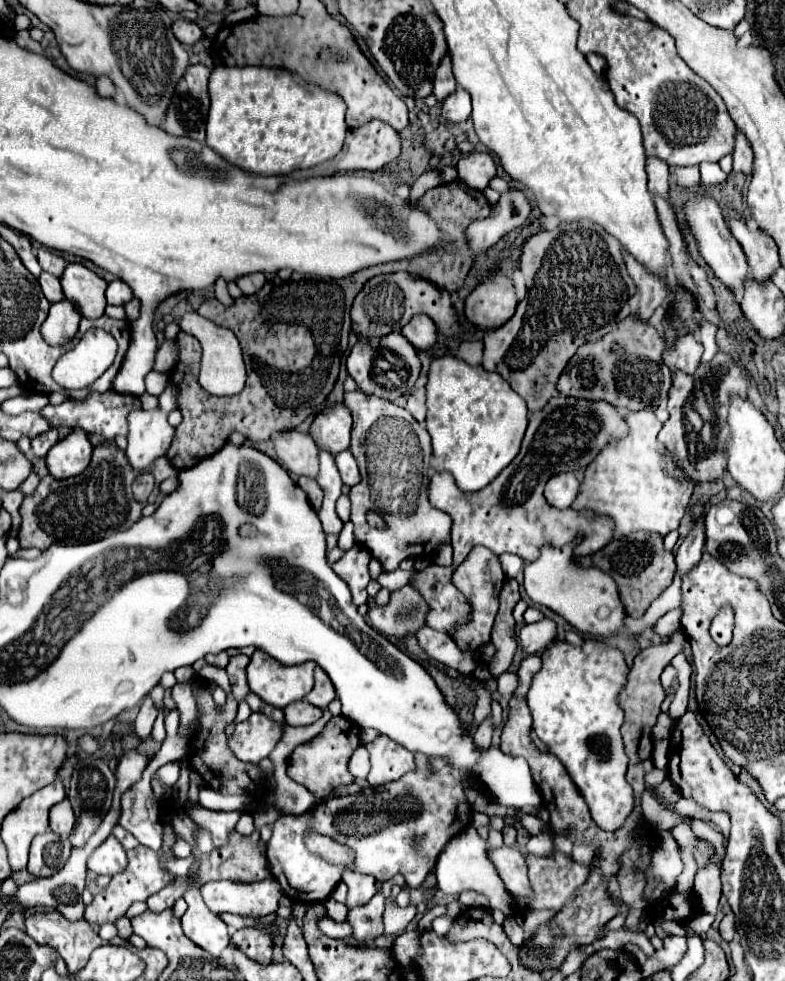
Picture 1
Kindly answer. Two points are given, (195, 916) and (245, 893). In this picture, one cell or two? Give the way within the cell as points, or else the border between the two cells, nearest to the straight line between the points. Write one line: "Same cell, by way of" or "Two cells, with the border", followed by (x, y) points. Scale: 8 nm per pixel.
Two cells, with the border (200, 885), (200, 891), (203, 900), (205, 901), (205, 904), (213, 912), (216, 912), (220, 915)

